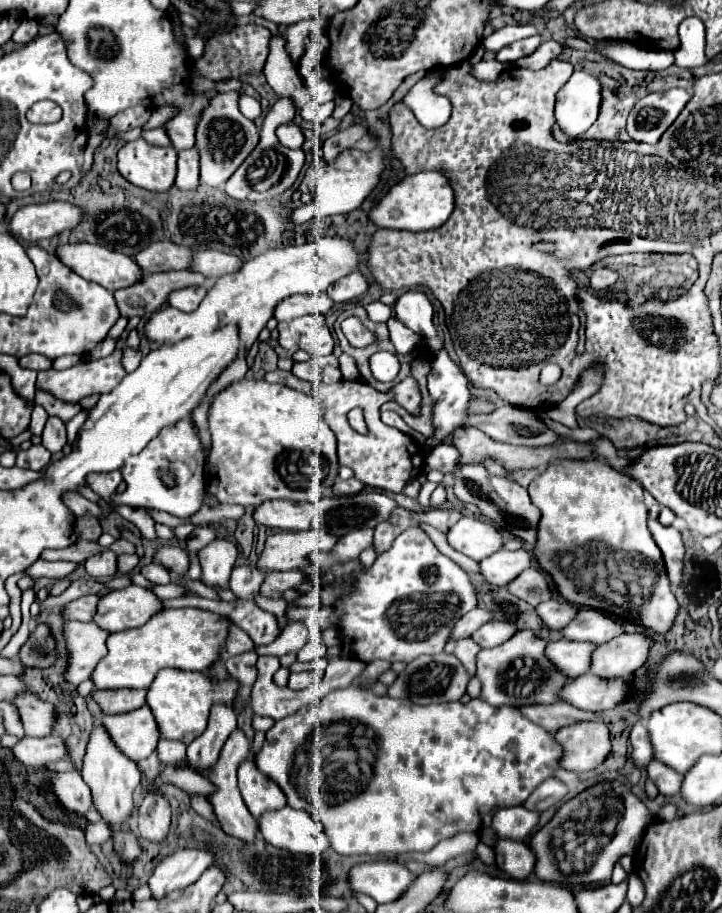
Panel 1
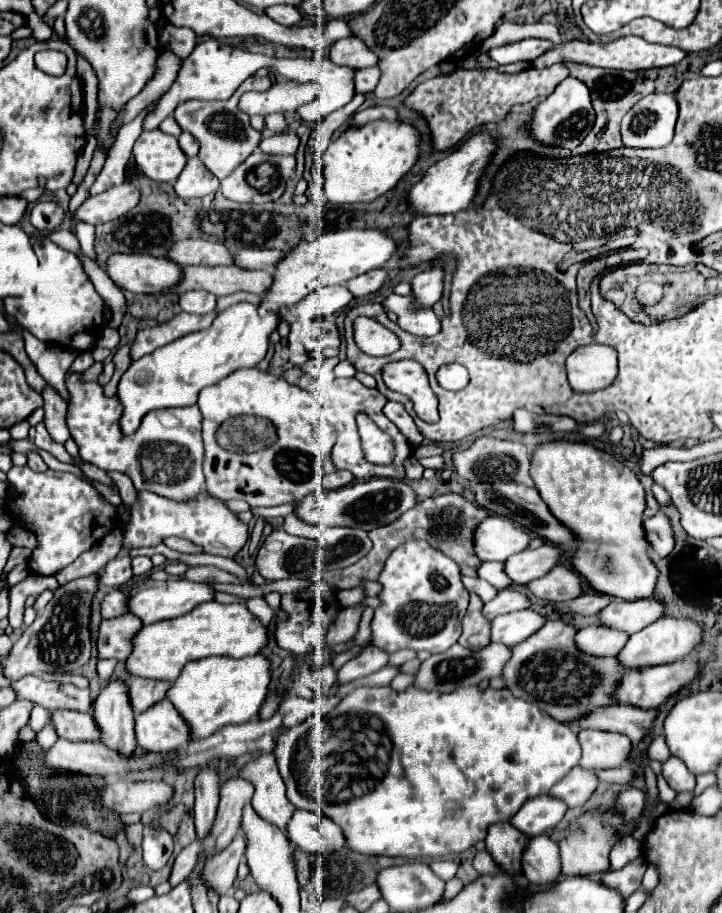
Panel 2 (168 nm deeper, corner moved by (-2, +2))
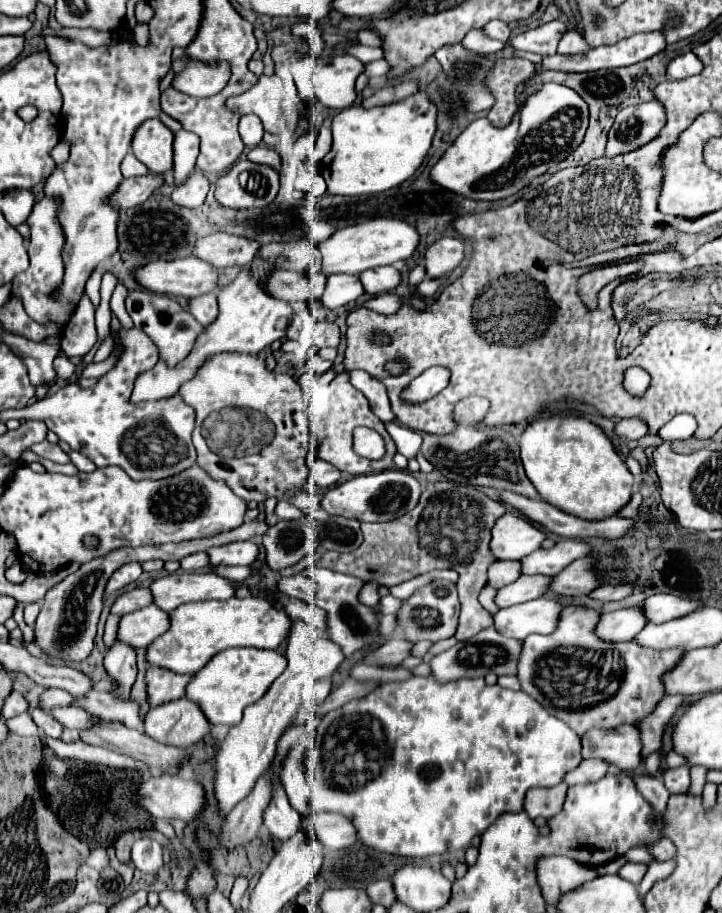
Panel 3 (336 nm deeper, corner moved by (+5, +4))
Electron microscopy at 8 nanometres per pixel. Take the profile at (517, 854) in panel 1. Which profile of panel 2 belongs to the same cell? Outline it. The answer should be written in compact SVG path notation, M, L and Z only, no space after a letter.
M532 836L522 852L522 872L528 882L544 886L560 876L558 846L546 836Z

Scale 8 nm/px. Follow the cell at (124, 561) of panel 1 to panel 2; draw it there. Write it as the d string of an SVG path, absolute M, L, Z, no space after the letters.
M146 556L132 558L132 570L134 570L134 576L144 576L144 574L150 572L150 568L152 568L150 558L146 558Z

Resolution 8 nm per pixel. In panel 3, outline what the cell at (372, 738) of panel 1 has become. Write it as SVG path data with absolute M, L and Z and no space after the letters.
M411 676L405 682L387 682L381 684L377 690L371 694L353 700L333 712L327 712L323 716L323 722L319 724L317 730L317 740L315 746L303 754L301 746L295 744L289 748L285 766L281 770L281 782L283 788L289 796L289 802L299 814L305 814L305 806L311 806L313 812L339 812L343 816L349 816L351 822L357 826L359 840L367 846L373 846L375 850L387 852L387 854L397 854L397 856L409 856L409 858L425 858L433 854L445 854L445 852L455 852L461 848L469 848L471 840L475 836L481 836L501 814L505 812L521 812L523 810L523 800L529 788L549 788L555 786L563 780L563 776L569 770L575 770L579 766L581 758L581 738L565 726L559 718L551 716L537 700L529 698L525 692L515 692L507 688L487 686L483 678L461 678L455 682L439 684L433 676Z

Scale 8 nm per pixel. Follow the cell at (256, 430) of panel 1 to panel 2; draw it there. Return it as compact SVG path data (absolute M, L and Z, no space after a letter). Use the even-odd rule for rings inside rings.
M242 368L232 376L220 380L212 388L200 392L198 408L202 412L202 438L204 438L204 474L206 490L218 500L238 498L250 506L278 506L302 500L304 496L322 488L322 460L332 454L336 434L328 420L322 416L314 398L298 388L258 368ZM238 416L256 416L274 424L276 442L252 454L228 452L218 444L216 432L222 422Z

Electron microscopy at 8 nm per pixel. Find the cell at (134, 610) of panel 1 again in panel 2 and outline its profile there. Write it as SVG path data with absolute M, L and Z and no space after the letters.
M146 580L140 584L134 584L130 588L130 600L128 600L128 612L136 618L142 620L142 624L154 624L160 620L170 620L170 618L178 618L186 612L190 612L196 604L212 600L214 590L208 584L198 584L198 582L190 582L190 580L166 580L166 582L154 582L154 580Z

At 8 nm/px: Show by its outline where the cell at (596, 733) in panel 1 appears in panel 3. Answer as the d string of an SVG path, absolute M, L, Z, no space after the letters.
M619 726L617 730L589 730L581 738L583 758L601 758L623 772L635 770L641 762L641 736L637 726Z

